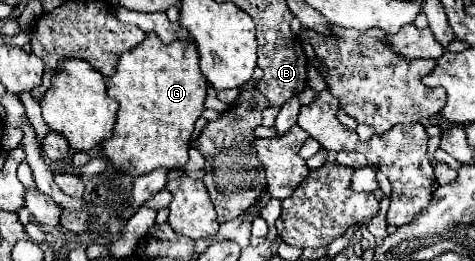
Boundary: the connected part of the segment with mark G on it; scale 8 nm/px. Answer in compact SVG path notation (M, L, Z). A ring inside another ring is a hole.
M147 35L147 39L139 47L119 57L115 75L107 79L107 95L119 103L113 135L105 143L101 143L107 161L115 169L121 169L131 177L141 177L157 167L165 167L171 171L185 165L193 125L205 111L205 91L207 79L199 69L199 55L195 43L173 41L169 45L163 45L157 35Z

